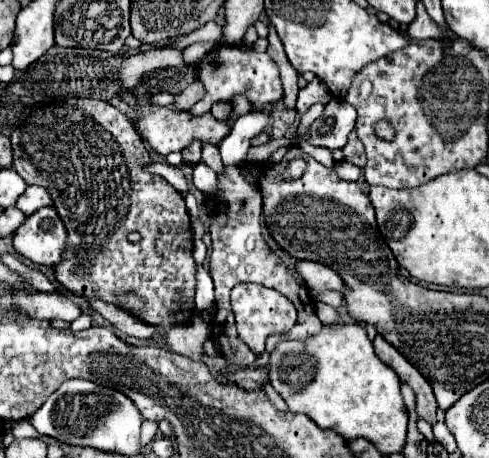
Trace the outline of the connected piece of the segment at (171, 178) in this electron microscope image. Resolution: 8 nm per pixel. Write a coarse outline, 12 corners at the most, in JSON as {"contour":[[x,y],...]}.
{"contour":[[150,164],[146,170],[166,178],[182,196],[186,176],[170,164]]}

